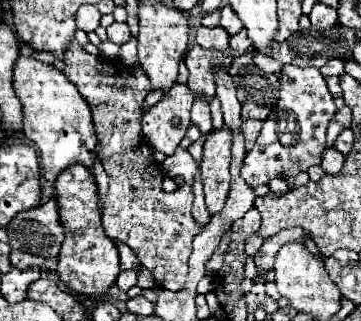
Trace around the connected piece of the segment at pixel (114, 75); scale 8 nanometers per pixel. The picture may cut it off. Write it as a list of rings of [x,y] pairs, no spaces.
[[[75,39],[71,41],[71,47],[67,47],[63,55],[63,63],[65,63],[63,73],[79,89],[79,93],[85,95],[85,101],[91,107],[93,127],[99,141],[97,153],[109,175],[109,191],[103,201],[103,217],[101,217],[107,237],[129,245],[135,251],[139,263],[153,273],[159,287],[169,289],[169,291],[183,289],[183,283],[187,279],[187,259],[191,255],[191,241],[201,231],[201,227],[191,217],[191,203],[193,203],[191,187],[181,185],[175,193],[165,193],[161,189],[163,171],[153,161],[153,153],[155,153],[153,147],[147,147],[147,143],[143,143],[143,155],[139,151],[141,141],[143,141],[143,133],[141,133],[143,111],[141,111],[141,101],[137,95],[143,95],[143,101],[145,101],[147,93],[151,91],[151,83],[145,71],[141,67],[125,67],[117,59],[101,59],[101,57],[89,55],[83,51],[83,47]]]

